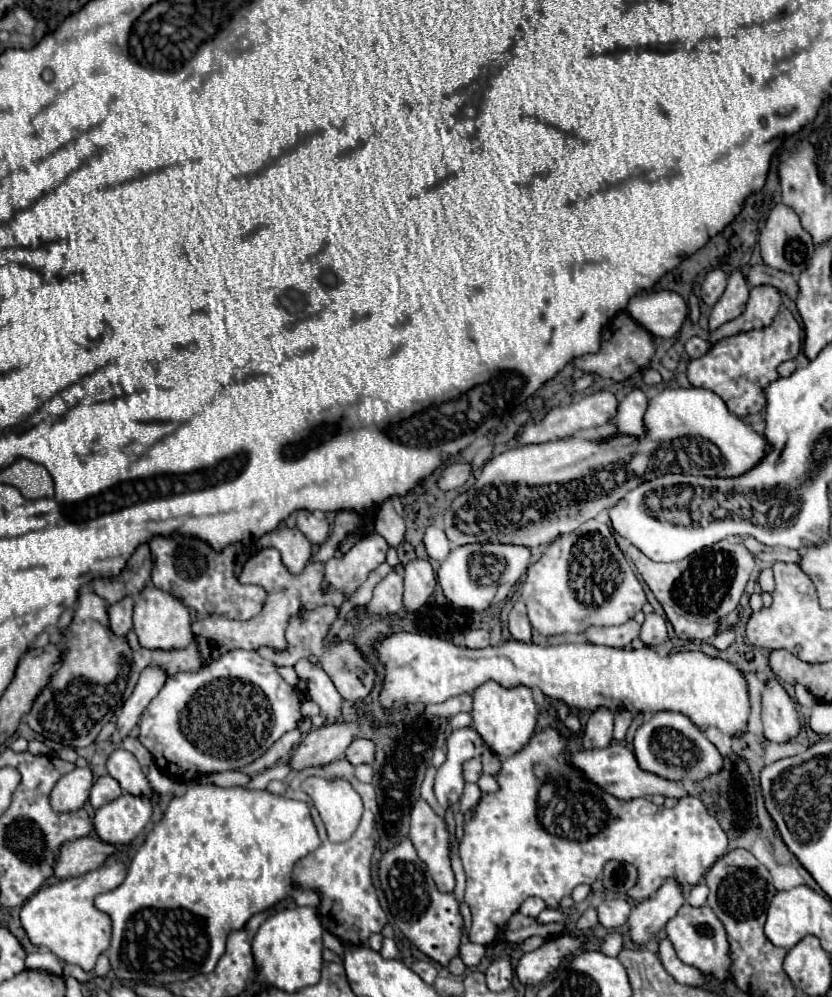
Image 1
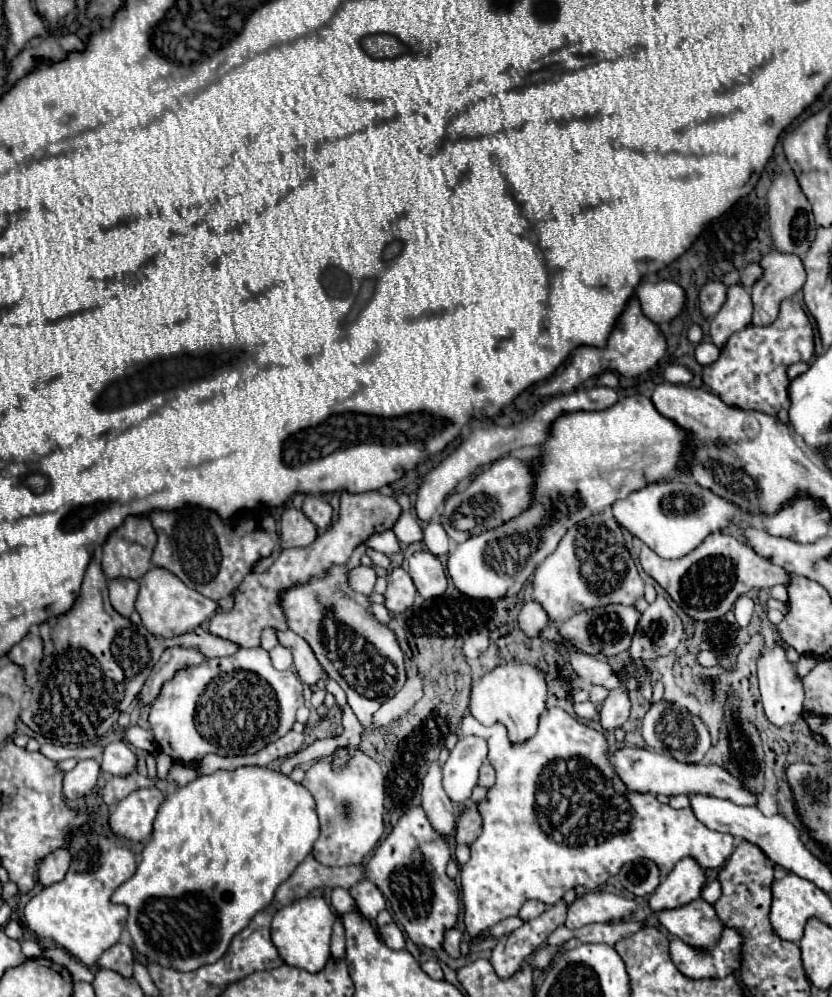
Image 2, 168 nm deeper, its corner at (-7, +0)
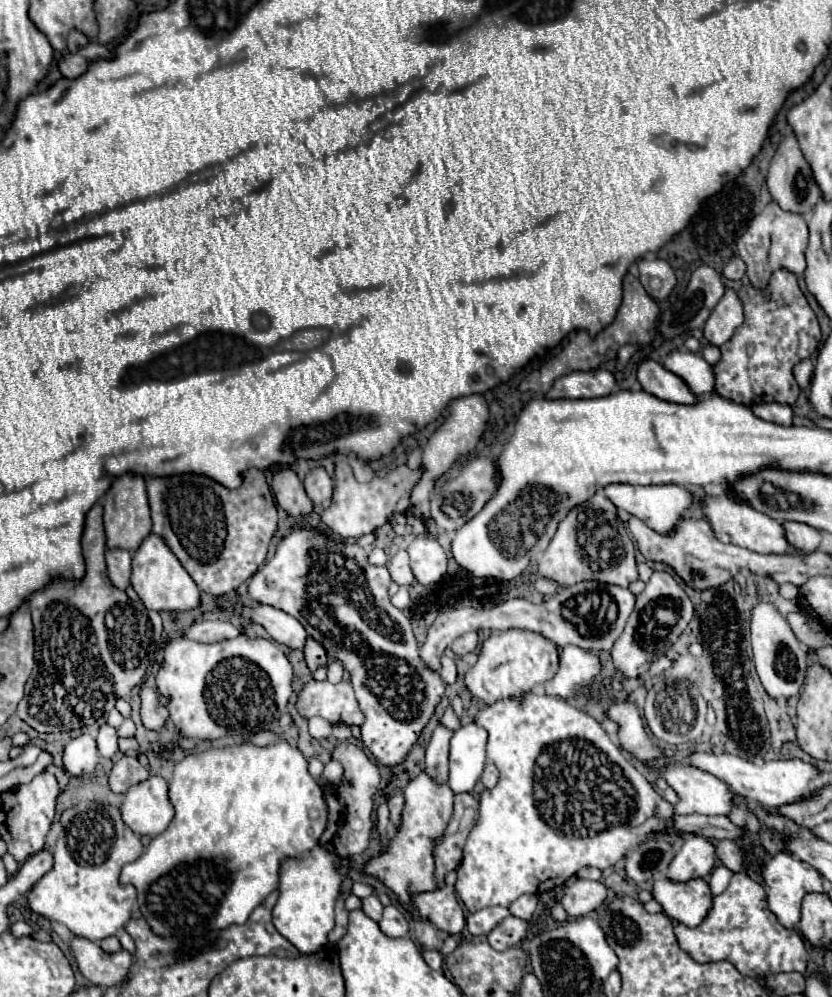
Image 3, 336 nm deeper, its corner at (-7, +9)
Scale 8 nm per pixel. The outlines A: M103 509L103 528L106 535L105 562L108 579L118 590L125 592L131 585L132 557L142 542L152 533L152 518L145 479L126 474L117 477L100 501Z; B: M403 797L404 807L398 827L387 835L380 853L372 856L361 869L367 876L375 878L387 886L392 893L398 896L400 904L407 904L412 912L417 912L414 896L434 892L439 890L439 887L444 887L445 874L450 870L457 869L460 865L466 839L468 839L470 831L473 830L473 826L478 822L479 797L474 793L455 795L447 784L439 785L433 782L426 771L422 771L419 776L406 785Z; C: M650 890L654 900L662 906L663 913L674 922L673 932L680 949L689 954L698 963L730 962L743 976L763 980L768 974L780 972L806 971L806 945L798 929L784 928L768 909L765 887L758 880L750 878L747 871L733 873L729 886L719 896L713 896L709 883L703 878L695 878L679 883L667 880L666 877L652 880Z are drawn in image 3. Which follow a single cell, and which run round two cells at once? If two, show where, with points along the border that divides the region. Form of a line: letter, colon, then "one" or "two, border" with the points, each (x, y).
A: two, border (107, 549), (119, 547), (126, 549), (131, 554)
B: two, border (455, 795), (452, 801), (451, 817), (442, 837), (433, 848), (434, 872), (439, 886)
C: two, border (713, 896), (707, 914), (697, 925), (689, 927), (679, 922), (674, 924)

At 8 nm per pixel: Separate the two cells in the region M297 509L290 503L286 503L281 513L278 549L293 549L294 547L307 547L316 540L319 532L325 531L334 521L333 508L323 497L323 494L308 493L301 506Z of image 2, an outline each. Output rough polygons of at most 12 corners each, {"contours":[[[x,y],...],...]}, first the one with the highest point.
{"contours":[[[308,493],[301,506],[319,532],[334,521],[323,494]],[[284,506],[280,550],[310,546],[319,530],[305,513]]]}

